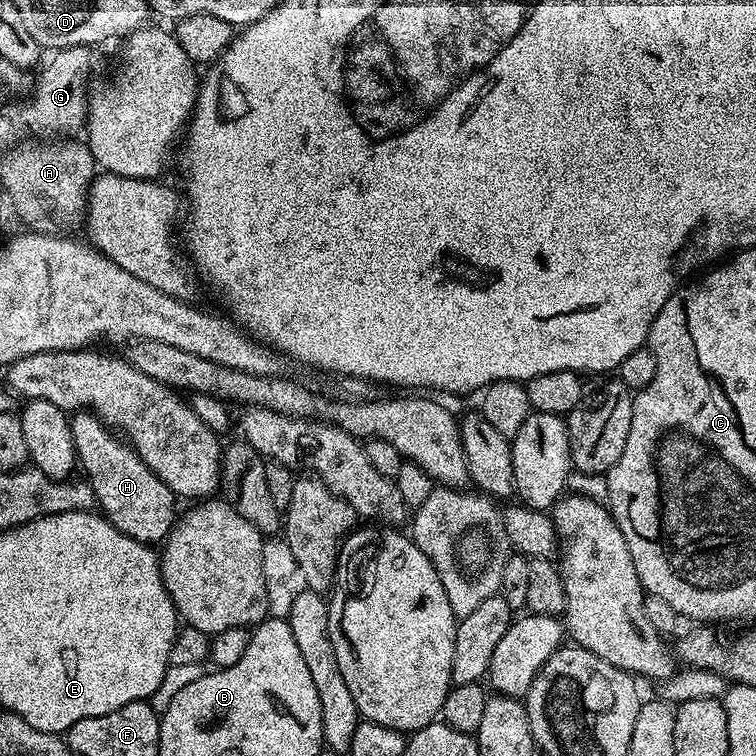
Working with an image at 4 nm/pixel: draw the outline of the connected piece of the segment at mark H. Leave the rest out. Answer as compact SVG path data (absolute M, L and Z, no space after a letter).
M87 410L77 411L71 417L70 423L76 459L82 472L84 468L83 475L94 490L96 504L104 519L109 520L122 534L146 545L156 546L167 540L173 524L178 519L178 511L176 512L178 497L172 493L170 486L166 486L166 482L162 482L162 478L158 478L154 474L154 470L150 470L150 466L146 466L146 462L142 462L142 458L133 450L131 444L121 439L96 413Z

